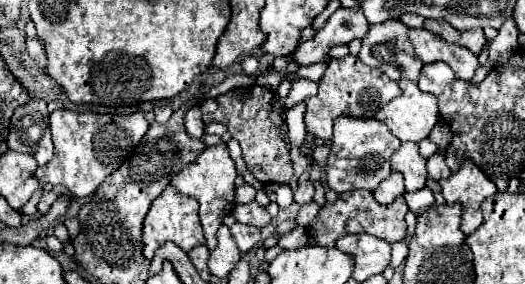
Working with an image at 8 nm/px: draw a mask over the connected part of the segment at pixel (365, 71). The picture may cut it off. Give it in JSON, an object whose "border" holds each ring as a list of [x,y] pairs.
{"border":[[[342,57],[342,59],[330,59],[328,69],[320,81],[320,91],[316,97],[306,99],[306,131],[318,139],[330,139],[332,137],[332,121],[336,117],[348,115],[348,117],[362,117],[370,119],[374,117],[390,99],[398,97],[402,91],[396,81],[390,81],[382,71],[376,71],[374,67],[364,65],[358,57]]]}

